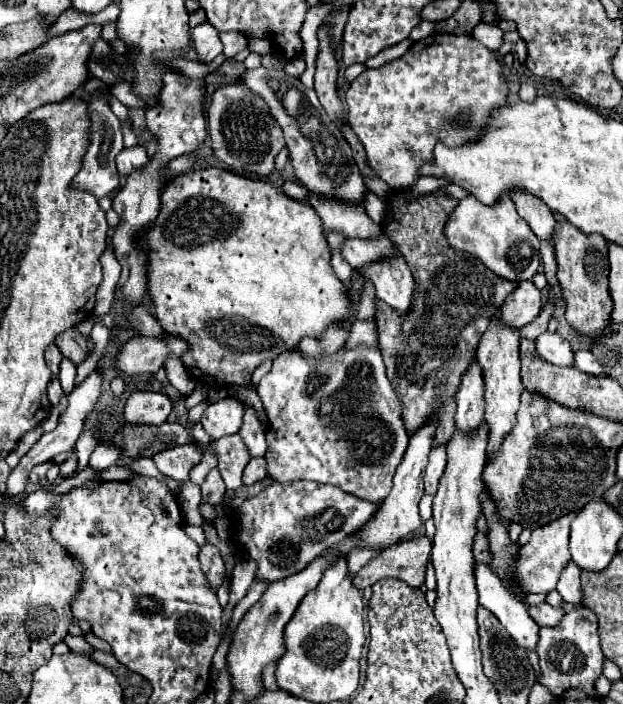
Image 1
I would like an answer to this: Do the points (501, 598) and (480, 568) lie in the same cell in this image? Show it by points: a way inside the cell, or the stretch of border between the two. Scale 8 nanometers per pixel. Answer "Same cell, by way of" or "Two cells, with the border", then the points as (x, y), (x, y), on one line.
Same cell, by way of (493, 582)

